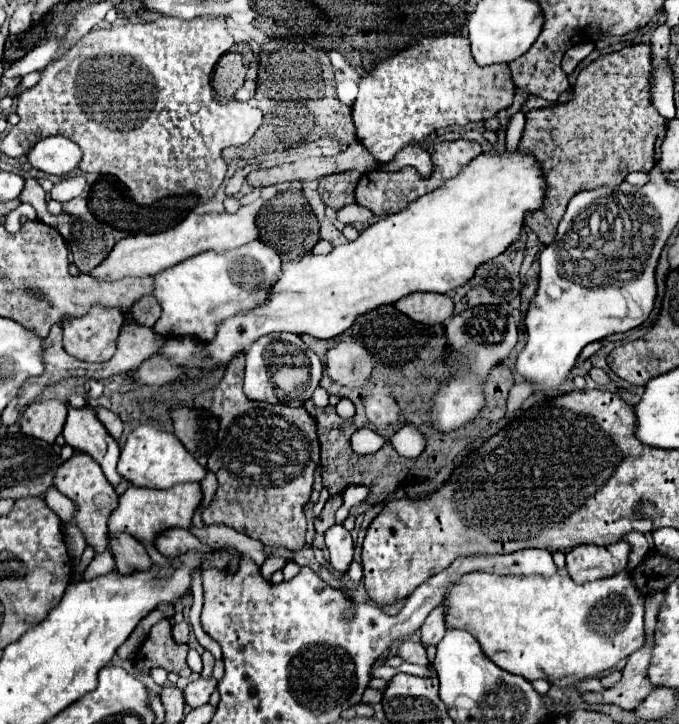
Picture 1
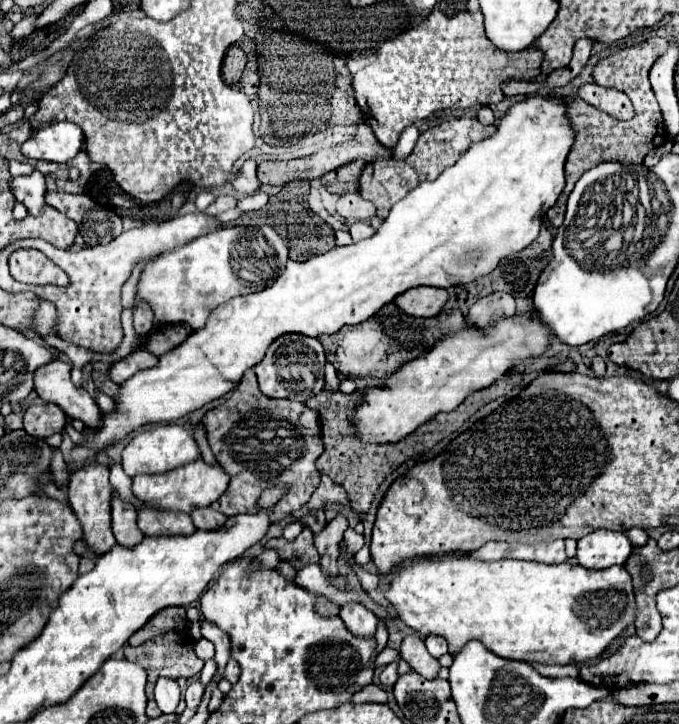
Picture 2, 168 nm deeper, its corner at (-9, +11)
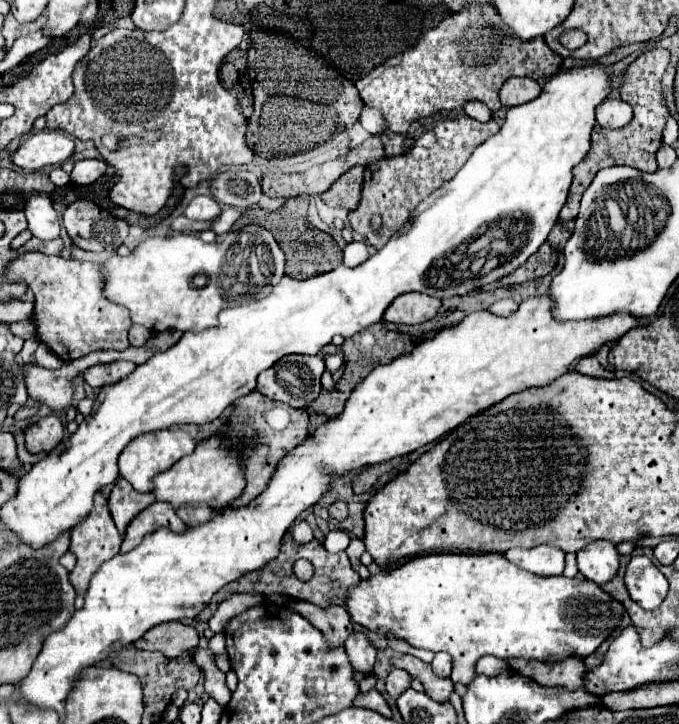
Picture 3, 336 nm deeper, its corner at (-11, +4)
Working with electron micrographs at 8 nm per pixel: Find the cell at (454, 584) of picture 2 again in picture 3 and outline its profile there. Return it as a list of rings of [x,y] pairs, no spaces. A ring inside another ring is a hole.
[[[424,554],[424,556],[416,556],[410,558],[406,564],[390,570],[390,572],[378,572],[366,580],[362,580],[360,584],[356,584],[356,588],[350,588],[346,594],[346,610],[352,618],[354,624],[360,624],[362,628],[368,628],[372,632],[378,632],[380,636],[392,636],[392,638],[400,638],[406,640],[410,646],[414,648],[424,648],[424,650],[432,650],[432,652],[448,652],[454,658],[454,670],[451,672],[451,680],[454,684],[460,683],[468,686],[476,676],[475,665],[476,660],[484,654],[496,656],[496,658],[528,658],[528,660],[562,660],[568,656],[580,656],[586,658],[590,656],[618,626],[624,606],[614,600],[610,594],[606,594],[598,584],[590,582],[590,580],[580,580],[578,578],[564,578],[564,576],[534,576],[532,572],[526,572],[522,568],[518,568],[516,564],[512,564],[510,560],[506,560],[504,554]]]

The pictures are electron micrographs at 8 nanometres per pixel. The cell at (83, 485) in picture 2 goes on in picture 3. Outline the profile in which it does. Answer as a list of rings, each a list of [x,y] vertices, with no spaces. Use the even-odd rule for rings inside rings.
[[[98,492],[94,496],[94,508],[90,512],[88,518],[84,518],[74,530],[72,530],[72,542],[70,542],[70,552],[76,556],[76,566],[70,572],[70,584],[74,586],[76,594],[84,596],[90,584],[92,574],[112,556],[116,556],[120,552],[120,544],[122,544],[122,534],[118,532],[118,528],[114,526],[114,520],[110,516],[108,510],[108,500]]]

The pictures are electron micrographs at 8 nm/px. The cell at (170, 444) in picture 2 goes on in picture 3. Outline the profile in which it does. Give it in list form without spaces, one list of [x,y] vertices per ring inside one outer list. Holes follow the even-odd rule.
[[[158,430],[158,432],[150,432],[150,434],[140,434],[120,454],[120,460],[118,460],[120,476],[126,478],[134,486],[134,490],[152,492],[154,490],[154,484],[152,484],[154,476],[168,470],[182,456],[192,454],[194,448],[196,448],[194,438],[184,430]]]

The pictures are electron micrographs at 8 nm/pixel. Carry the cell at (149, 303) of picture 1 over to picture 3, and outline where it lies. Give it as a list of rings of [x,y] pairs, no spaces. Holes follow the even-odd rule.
[[[132,326],[130,328],[130,346],[144,346],[144,342],[150,338],[150,330],[144,326]]]

